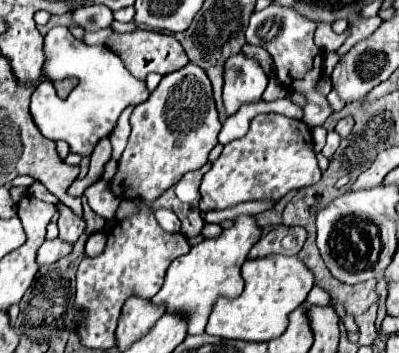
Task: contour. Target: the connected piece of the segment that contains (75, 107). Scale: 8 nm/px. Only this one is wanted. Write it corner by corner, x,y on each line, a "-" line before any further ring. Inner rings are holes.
54,26
44,36
42,72
46,78
32,92
30,114
46,138
66,140
70,144
70,152
82,156
92,154
96,142
114,130
118,116
130,104
140,104
148,98
146,82
134,78
118,54
108,46
88,46
76,40
66,26
-
64,78
78,78
78,86
62,100
56,94
54,82

